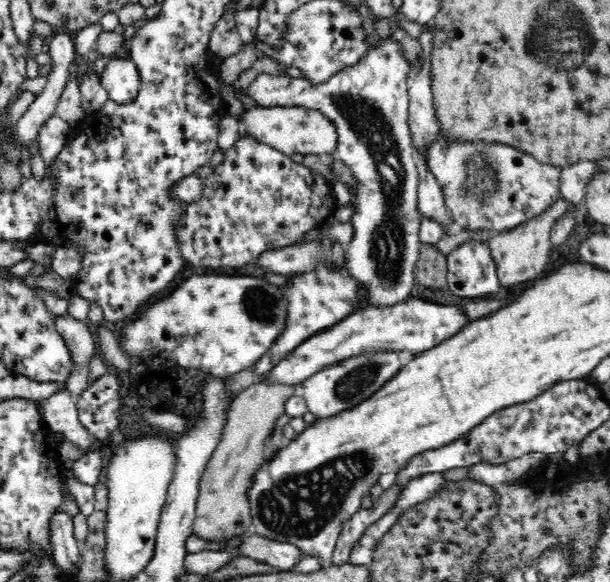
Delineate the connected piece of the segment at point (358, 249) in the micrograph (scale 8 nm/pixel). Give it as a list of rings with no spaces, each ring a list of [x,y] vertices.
[[[394,38],[383,41],[372,48],[358,64],[336,73],[326,83],[313,87],[302,78],[289,75],[269,75],[260,72],[258,77],[243,89],[254,101],[255,105],[268,107],[302,106],[317,109],[326,114],[336,124],[338,130],[338,149],[334,157],[342,160],[350,168],[355,182],[349,185],[352,193],[352,215],[350,224],[354,228],[354,237],[345,247],[344,268],[354,278],[354,282],[364,291],[364,298],[358,303],[358,310],[376,309],[376,307],[394,307],[412,295],[410,289],[417,285],[415,271],[420,259],[423,243],[421,242],[421,226],[423,216],[418,208],[418,168],[416,168],[416,150],[412,146],[410,124],[408,124],[408,79],[412,71],[412,62],[406,56],[400,40]]]

